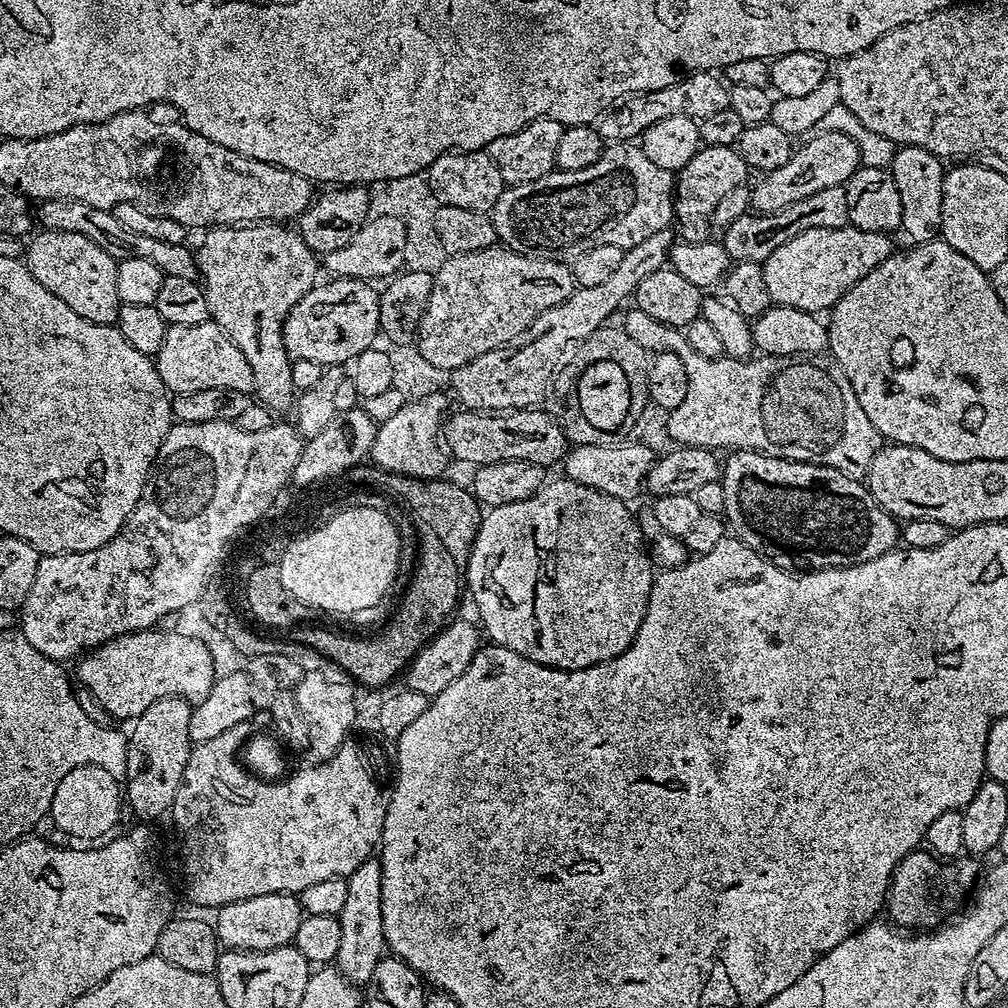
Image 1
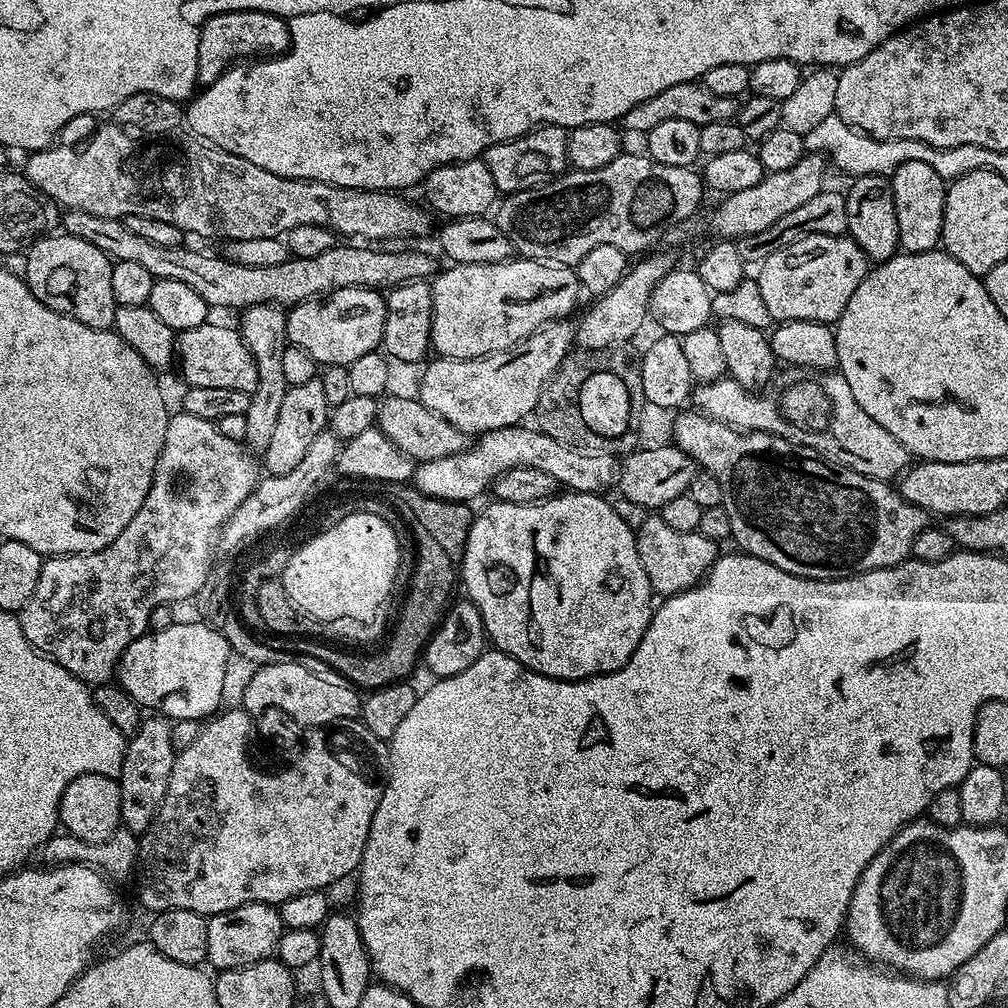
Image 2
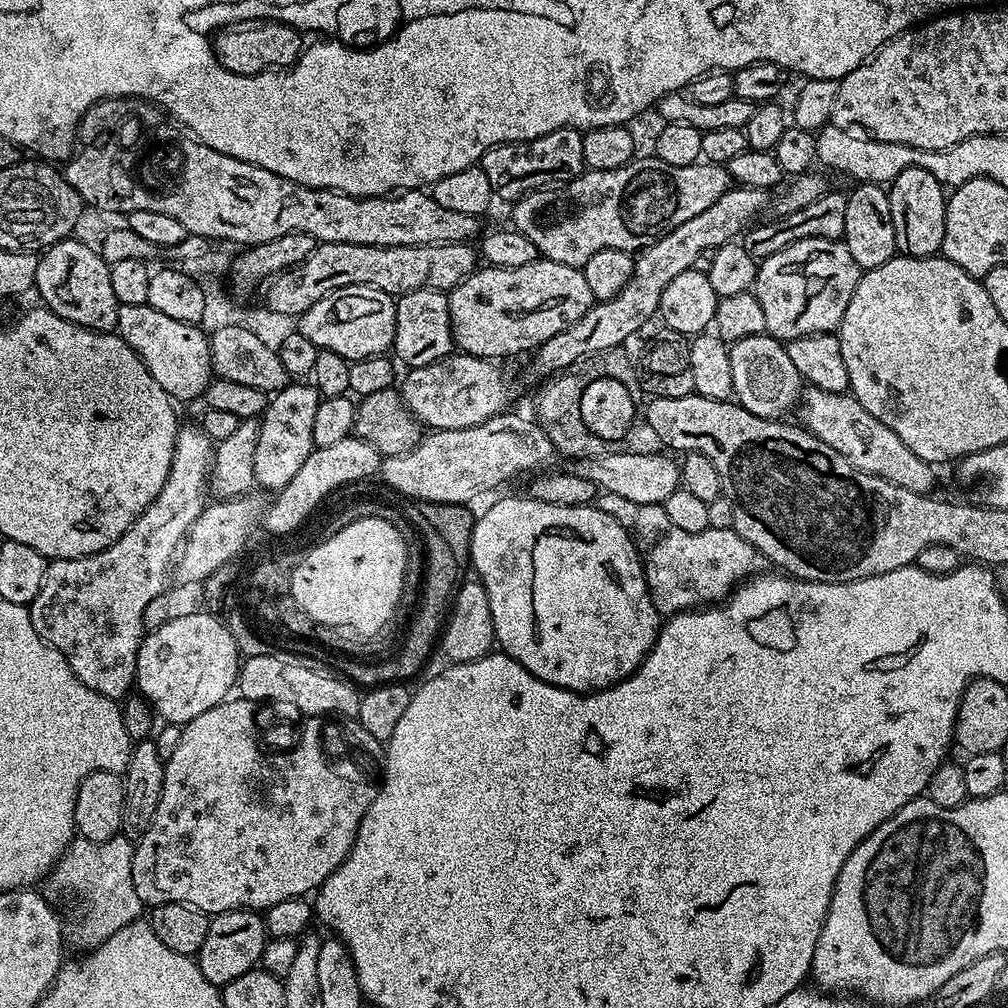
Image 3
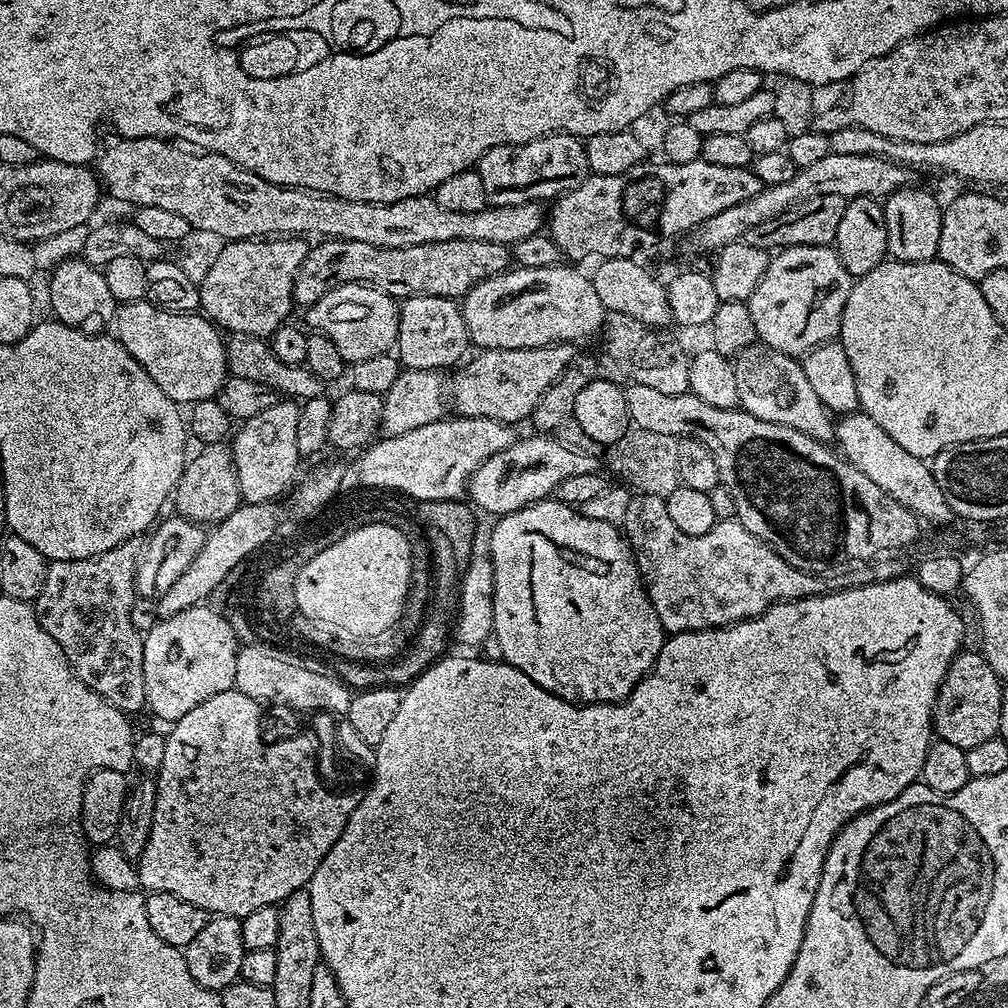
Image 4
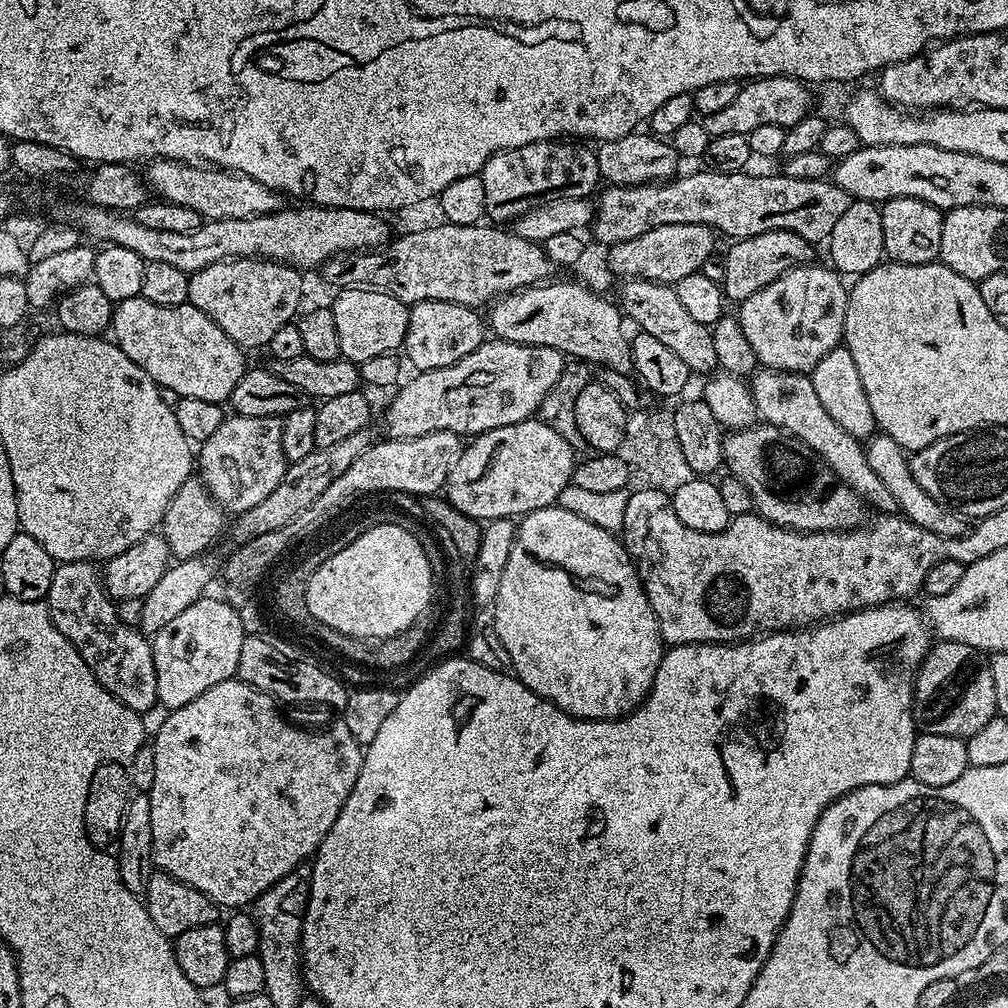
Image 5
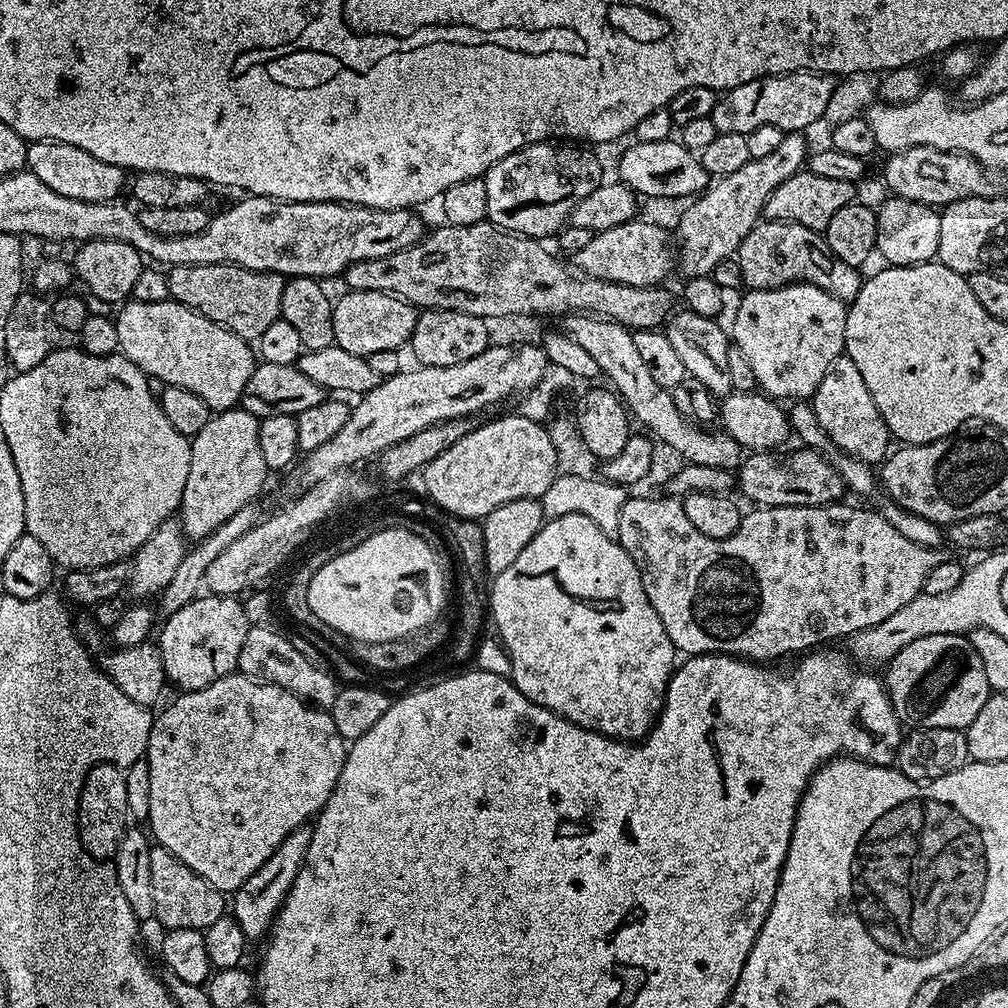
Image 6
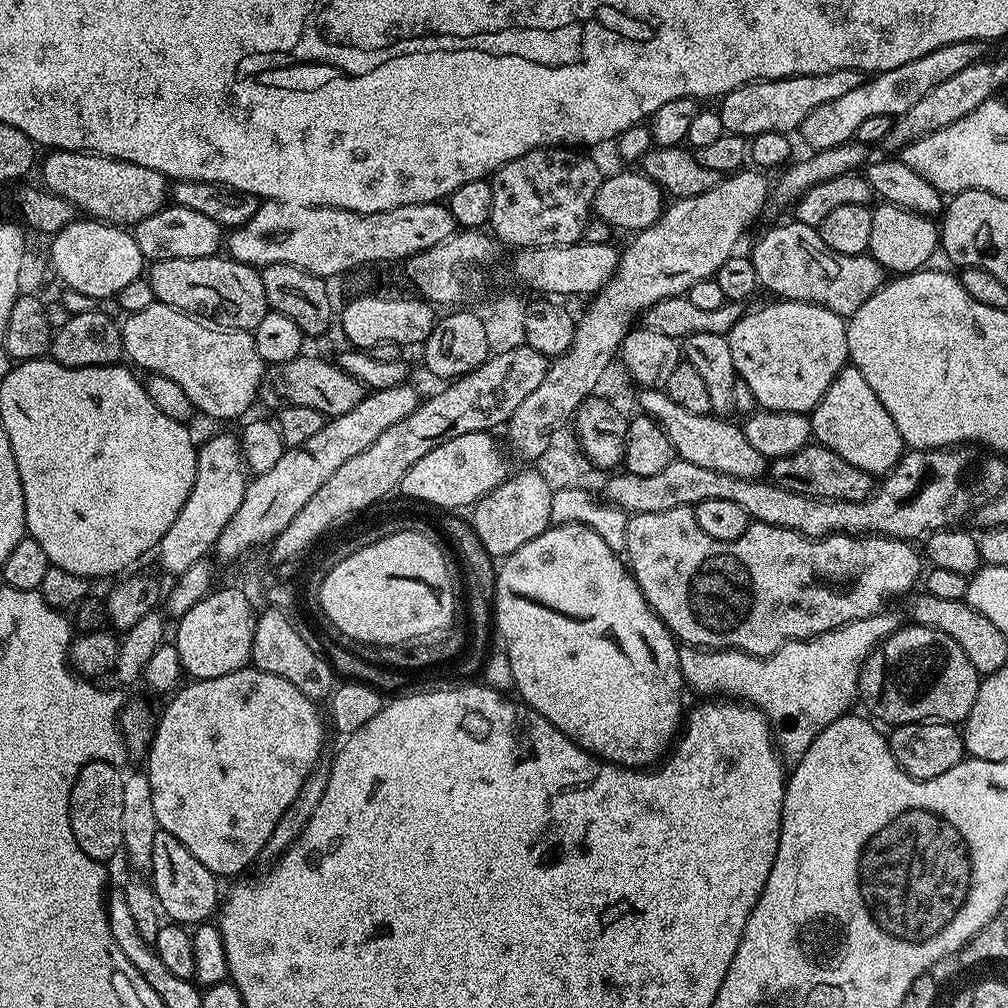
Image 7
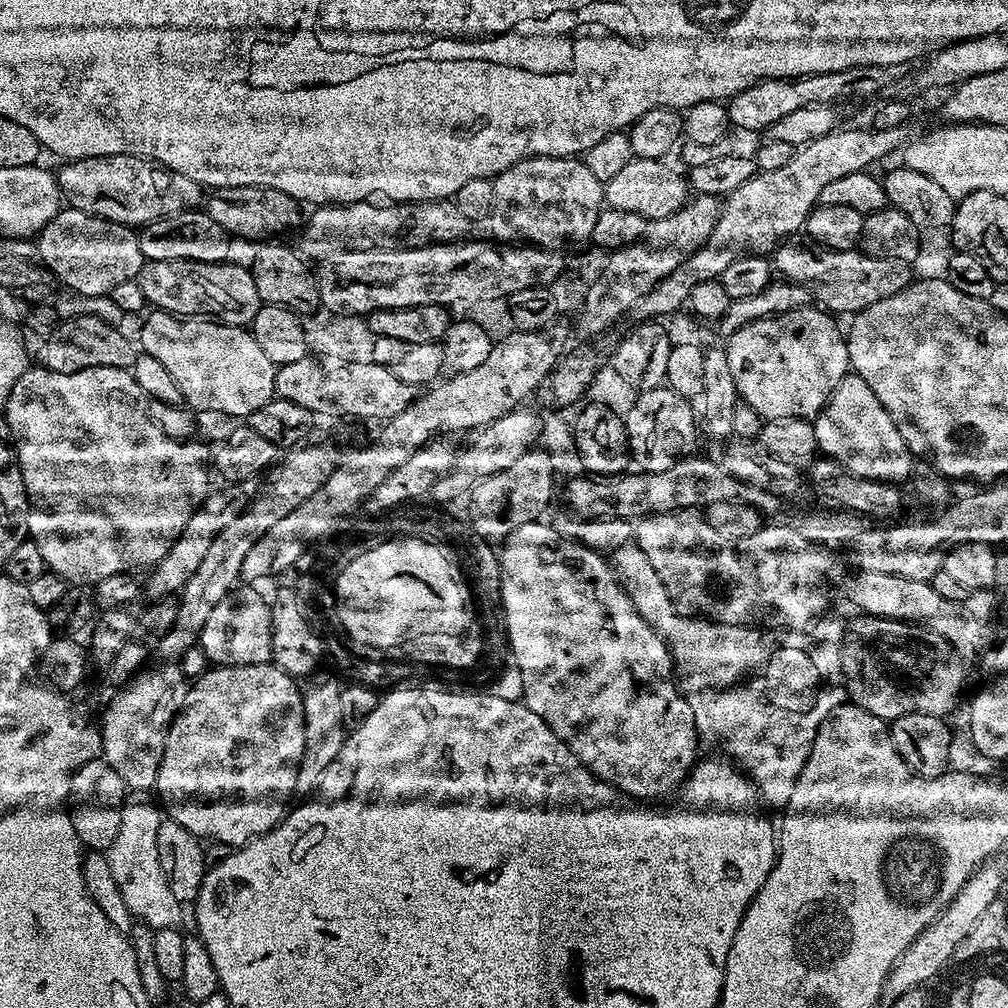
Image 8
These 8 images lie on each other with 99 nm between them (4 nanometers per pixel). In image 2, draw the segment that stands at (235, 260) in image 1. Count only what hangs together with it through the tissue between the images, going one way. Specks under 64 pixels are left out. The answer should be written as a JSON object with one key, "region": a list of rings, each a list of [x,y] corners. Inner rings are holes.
{"region":[[[256,304],[243,309],[238,331],[256,363],[256,389],[250,393],[252,405],[246,416],[246,444],[249,449],[263,450],[270,443],[277,425],[278,410],[281,409],[289,385],[282,372],[282,354],[286,347],[286,312],[275,304]]]}

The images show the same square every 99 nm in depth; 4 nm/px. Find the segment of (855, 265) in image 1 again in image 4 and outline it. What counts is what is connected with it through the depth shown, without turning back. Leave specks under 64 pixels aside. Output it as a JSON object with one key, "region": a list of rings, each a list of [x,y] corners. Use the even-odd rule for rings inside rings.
{"region":[[[798,246],[777,251],[769,259],[766,274],[746,302],[754,317],[754,330],[759,343],[787,356],[800,358],[820,344],[835,341],[840,335],[842,310],[846,306],[846,298],[850,298],[853,283],[854,277],[848,273],[846,266],[842,266],[835,247]]]}

